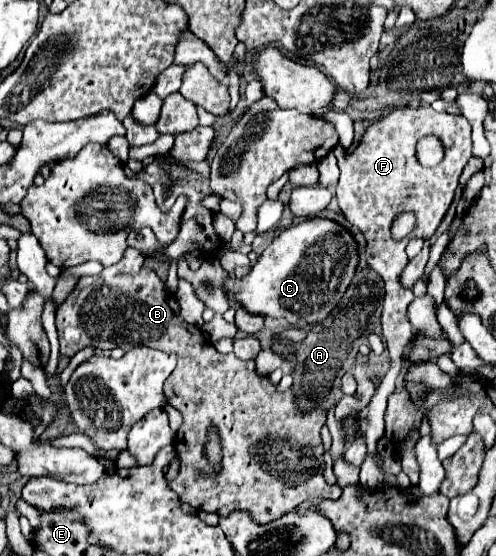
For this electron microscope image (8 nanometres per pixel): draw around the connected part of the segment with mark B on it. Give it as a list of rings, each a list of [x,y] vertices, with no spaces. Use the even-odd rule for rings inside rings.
[[[127,249],[119,263],[105,267],[95,277],[83,277],[79,281],[71,297],[59,307],[55,319],[61,355],[73,357],[79,349],[85,347],[121,347],[127,351],[137,345],[177,353],[179,363],[173,375],[169,375],[165,381],[165,397],[183,415],[183,425],[175,433],[173,441],[181,469],[173,481],[167,481],[167,485],[181,497],[181,501],[189,503],[195,511],[217,513],[219,517],[227,517],[233,511],[247,511],[257,525],[267,525],[291,511],[295,507],[295,499],[337,499],[341,495],[341,487],[329,485],[323,477],[325,449],[321,441],[321,427],[327,421],[325,409],[299,409],[295,403],[293,389],[277,391],[277,385],[273,385],[267,375],[259,375],[255,371],[255,361],[243,361],[233,353],[219,353],[199,327],[189,325],[179,317],[177,299],[165,289],[163,281],[153,271],[147,271],[143,267],[143,261],[145,259],[139,251]],[[209,423],[217,423],[225,447],[225,463],[219,471],[219,477],[215,477],[215,473],[209,473],[211,467],[203,457],[203,445],[207,441]]]

